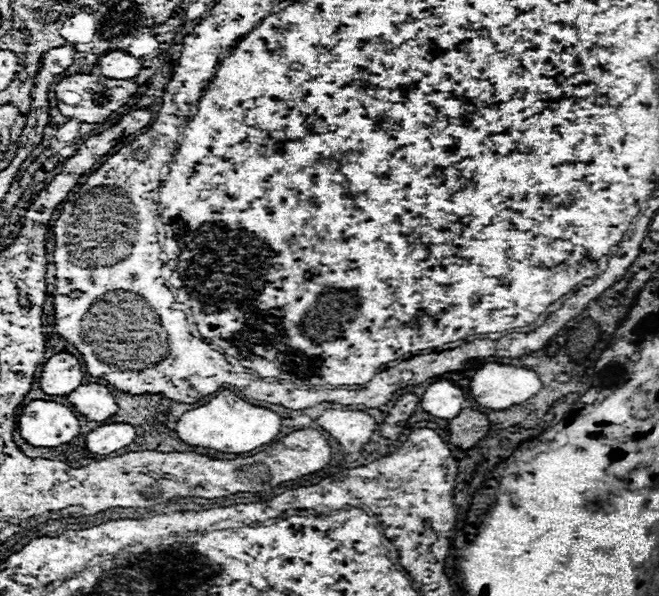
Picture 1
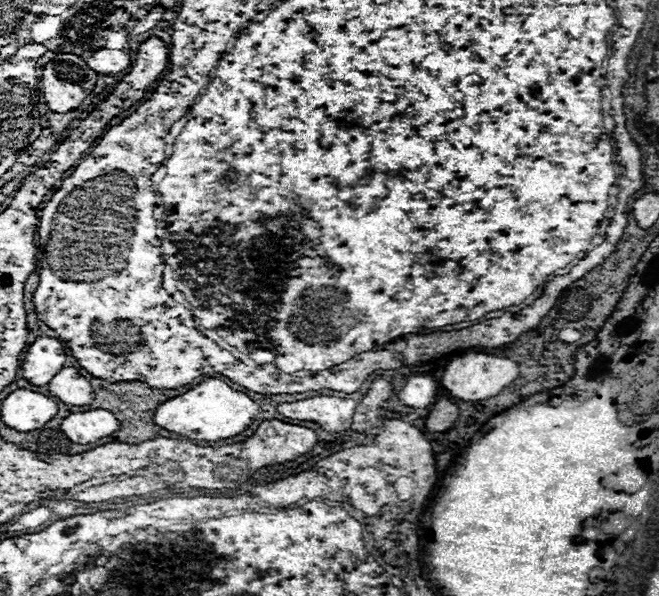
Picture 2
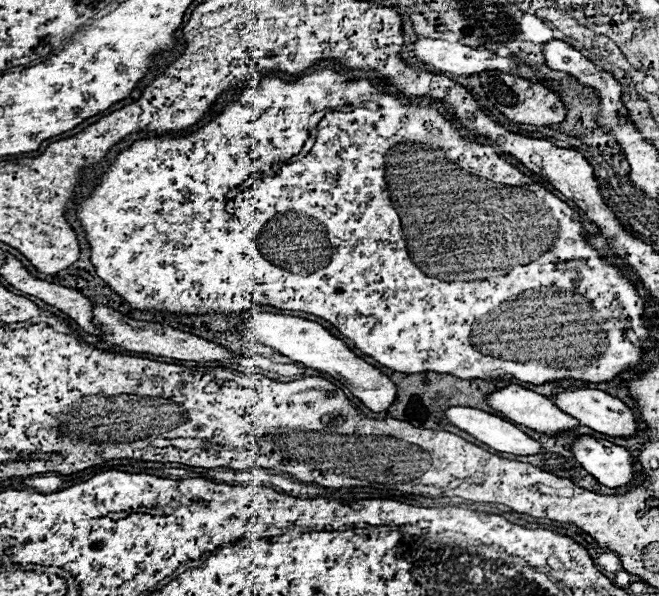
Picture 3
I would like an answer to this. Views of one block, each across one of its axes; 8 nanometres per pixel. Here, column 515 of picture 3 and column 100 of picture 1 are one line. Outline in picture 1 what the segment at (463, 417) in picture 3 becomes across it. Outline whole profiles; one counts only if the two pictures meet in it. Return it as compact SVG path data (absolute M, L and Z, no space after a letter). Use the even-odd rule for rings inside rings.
M104 422L86 436L86 448L94 454L110 454L132 444L134 438L136 438L134 426L124 422L110 422L110 424Z

